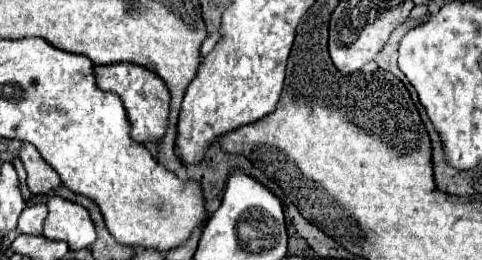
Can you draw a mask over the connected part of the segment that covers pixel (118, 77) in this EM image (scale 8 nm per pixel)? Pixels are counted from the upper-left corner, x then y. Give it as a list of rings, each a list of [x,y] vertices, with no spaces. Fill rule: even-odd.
[[[120,62],[120,64],[108,64],[108,66],[96,66],[96,82],[98,88],[102,90],[110,90],[116,92],[128,112],[130,124],[132,128],[132,138],[136,142],[158,142],[164,138],[166,128],[168,128],[168,114],[170,114],[170,94],[166,84],[162,82],[162,78],[158,78],[154,72],[136,66],[136,64],[128,64],[128,62]]]

